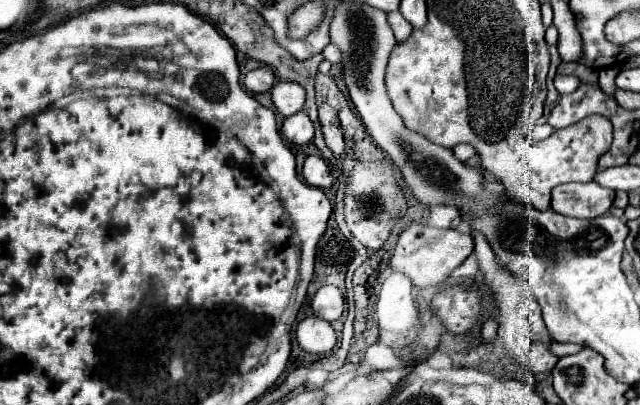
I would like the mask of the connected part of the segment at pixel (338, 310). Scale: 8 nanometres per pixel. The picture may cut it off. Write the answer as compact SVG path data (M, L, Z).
M321 286L311 300L313 314L329 322L337 320L343 314L343 306L345 306L345 300L337 286Z

